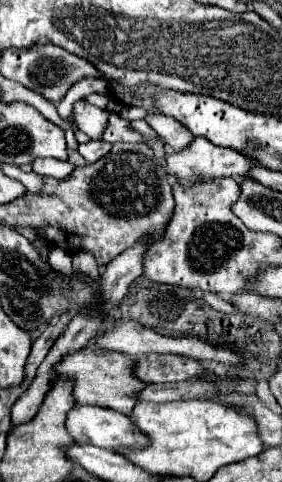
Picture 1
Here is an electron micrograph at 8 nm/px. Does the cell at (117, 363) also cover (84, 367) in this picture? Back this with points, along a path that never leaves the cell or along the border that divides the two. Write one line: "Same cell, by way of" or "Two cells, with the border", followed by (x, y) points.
Same cell, by way of (101, 363)

